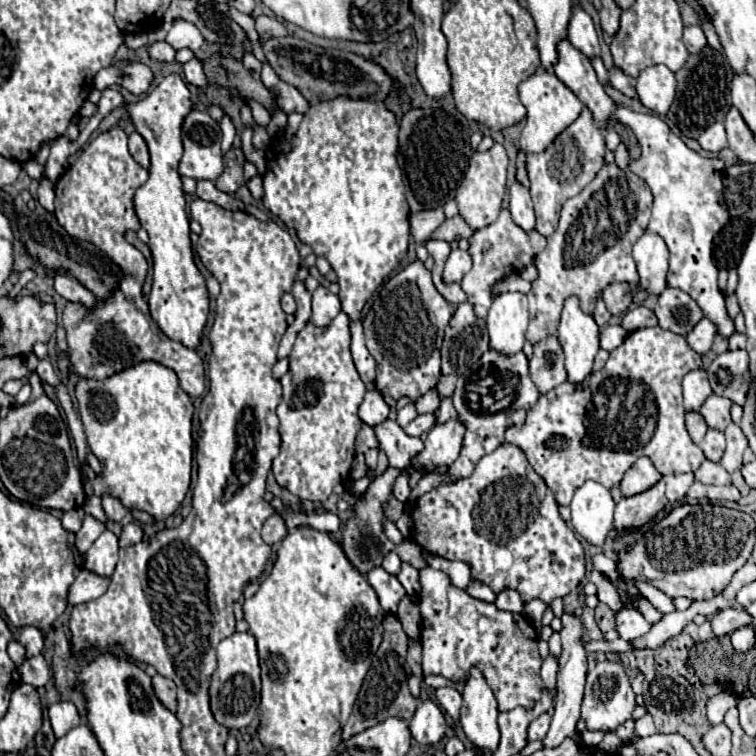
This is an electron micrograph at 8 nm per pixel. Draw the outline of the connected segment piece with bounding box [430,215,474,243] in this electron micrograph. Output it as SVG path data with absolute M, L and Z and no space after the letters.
M460 215L452 217L452 219L446 219L434 233L430 239L444 239L448 243L452 243L454 239L462 239L462 237L470 237L470 233L474 233L466 221L462 221Z

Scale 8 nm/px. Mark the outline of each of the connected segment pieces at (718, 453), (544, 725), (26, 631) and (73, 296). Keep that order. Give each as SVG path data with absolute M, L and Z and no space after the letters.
M708 429L706 437L702 439L700 443L700 449L704 451L706 459L718 463L724 455L724 449L726 449L726 441L724 441L724 433L722 431L716 431L716 429Z
M548 713L540 715L538 719L534 719L534 721L530 723L530 727L528 727L528 741L542 739L542 737L546 735L548 727L550 727L550 715L548 715Z
M24 627L22 633L20 633L18 643L26 649L26 659L30 659L30 657L34 657L34 655L38 655L42 651L44 637L36 627Z
M56 275L54 287L68 301L82 301L86 307L94 305L94 295L84 285L80 285L80 281L76 281L70 275Z

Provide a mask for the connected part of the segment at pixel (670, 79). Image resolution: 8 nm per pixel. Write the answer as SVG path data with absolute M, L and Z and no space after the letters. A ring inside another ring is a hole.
M652 65L640 71L636 77L636 93L640 103L656 111L660 115L666 115L672 101L674 101L674 91L676 91L676 77L666 65Z

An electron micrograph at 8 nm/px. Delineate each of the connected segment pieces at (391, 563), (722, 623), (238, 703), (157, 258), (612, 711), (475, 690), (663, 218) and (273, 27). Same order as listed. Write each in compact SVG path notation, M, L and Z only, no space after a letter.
M392 551L392 553L388 553L386 555L386 561L382 563L382 567L390 573L390 575L396 575L396 573L400 573L400 565L402 565L402 561L400 561L400 557Z
M724 609L710 619L710 625L712 625L712 631L716 637L730 635L748 623L750 623L750 617L740 609Z
M234 633L218 645L218 667L210 683L210 709L214 719L226 729L242 729L254 721L260 705L260 665L256 639L250 633Z
M168 75L158 87L154 87L144 99L140 99L138 103L126 103L124 97L116 91L114 88L108 88L106 91L102 91L102 99L98 103L98 111L90 117L88 125L86 125L86 131L88 133L94 133L98 123L112 111L112 109L118 109L122 107L136 131L144 137L144 141L148 143L148 149L150 149L150 177L148 181L138 187L136 195L134 195L134 211L136 211L136 217L140 219L140 225L148 231L148 247L152 251L152 265L154 265L154 283L152 283L152 291L148 295L148 303L150 303L150 311L152 311L152 317L154 321L158 323L158 327L170 337L170 339L176 339L180 343L184 343L186 347L194 349L198 343L200 343L200 337L202 337L202 329L206 325L206 319L208 319L208 291L206 291L206 285L204 285L204 277L200 275L196 263L194 263L194 253L192 253L192 243L190 243L190 221L188 221L188 215L186 215L186 199L184 199L184 193L182 193L182 181L180 181L180 175L178 175L178 163L180 163L180 157L182 157L182 141L180 141L180 127L182 127L182 121L186 117L186 113L192 111L192 101L190 101L190 91L186 87L186 83L180 79L180 75Z
M606 659L588 671L586 691L584 691L584 699L582 699L582 715L580 715L580 719L586 723L588 731L614 729L614 725L620 725L622 721L632 717L634 707L636 707L636 695L630 687L628 675L620 661Z
M478 669L470 671L470 677L464 685L464 703L460 713L460 725L466 737L480 747L482 751L494 753L498 749L500 731L498 731L498 705Z
M616 107L614 121L628 125L638 143L640 157L634 159L628 169L642 177L654 193L652 219L648 225L650 233L656 233L664 239L670 251L670 271L668 285L686 291L700 309L704 309L704 317L716 325L716 333L728 339L736 333L734 319L728 315L724 305L724 293L718 289L718 267L712 259L712 239L726 225L728 213L720 205L722 185L722 159L708 159L692 151L678 135L670 131L670 127L656 115L650 113L634 113L626 107Z
M258 15L254 21L256 21L256 31L260 37L284 37L288 35L284 25L278 23L274 17Z

